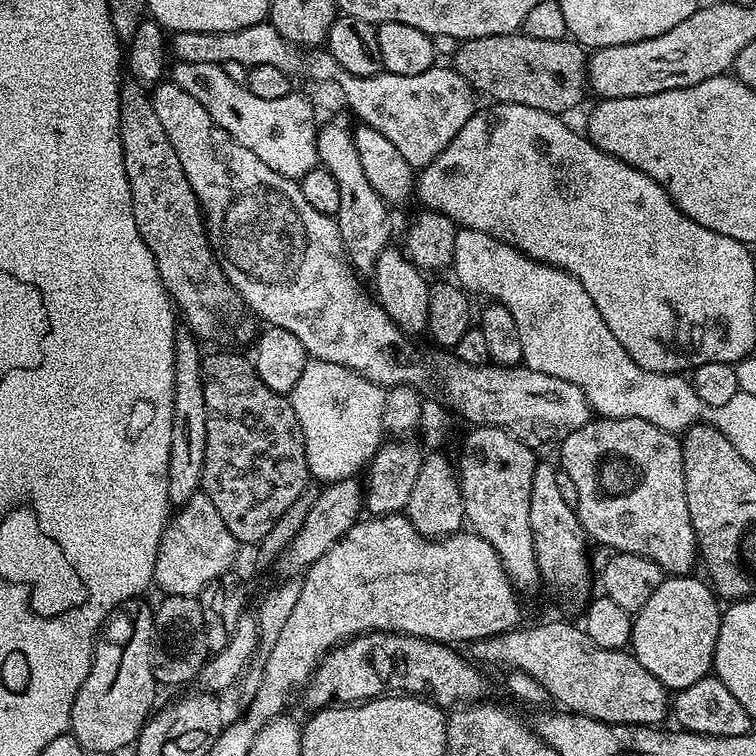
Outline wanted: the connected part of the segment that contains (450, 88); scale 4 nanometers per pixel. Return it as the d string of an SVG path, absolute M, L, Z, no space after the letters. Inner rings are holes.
M271 22L246 26L233 32L173 32L170 36L170 52L171 55L173 52L176 60L182 62L222 65L240 62L248 69L258 67L259 64L271 65L280 67L286 73L304 64L304 72L310 79L333 80L340 84L345 102L352 107L351 115L359 123L374 126L374 130L390 138L390 142L394 142L396 149L402 153L402 158L406 158L406 162L410 162L417 170L434 162L434 158L438 158L438 154L450 146L454 134L466 126L478 108L474 89L451 66L433 66L422 74L407 76L387 71L379 72L376 76L355 76L344 72L327 50L312 50L305 55L298 50L297 45L282 38L282 34L278 34Z

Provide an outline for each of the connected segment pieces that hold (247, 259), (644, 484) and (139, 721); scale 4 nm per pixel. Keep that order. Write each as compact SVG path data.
M161 82L151 89L150 95L154 114L158 114L158 119L162 121L162 130L166 130L166 138L170 138L170 146L174 146L174 154L178 154L178 162L182 162L182 170L186 170L186 178L190 178L190 186L194 186L194 194L200 203L200 210L204 214L204 225L208 227L208 240L212 243L216 261L222 266L226 278L234 286L236 293L240 295L247 311L249 308L254 315L261 316L265 320L263 322L265 325L290 330L290 334L295 334L298 342L302 342L302 346L306 346L311 359L346 366L362 378L374 382L380 388L387 390L399 384L421 386L420 384L426 383L428 372L425 366L412 356L412 344L408 341L411 339L392 321L390 314L386 314L386 310L375 299L369 296L368 300L367 294L364 293L364 288L360 285L361 277L348 261L348 255L342 246L342 234L338 234L335 219L322 214L319 210L314 210L314 206L310 206L310 202L306 202L306 197L302 195L297 181L270 170L270 166L266 166L266 162L262 162L262 158L257 158L255 154L250 154L250 150L246 150L246 146L234 142L234 138L230 138L230 134L226 134L226 130L219 128L214 122L214 118L210 118L210 114L206 114L206 109L195 98L190 98L190 94L186 94L186 90L182 90L171 82Z
M592 418L588 424L582 426L578 430L574 430L564 439L559 441L560 460L562 470L566 474L570 474L570 478L574 481L574 486L578 490L578 502L574 506L576 516L580 520L585 533L593 541L596 540L606 547L612 548L613 553L629 552L630 554L639 554L650 558L664 571L668 576L687 576L693 571L692 568L698 564L698 549L696 547L696 531L690 522L690 506L686 506L686 482L684 481L684 467L682 466L682 450L680 449L680 440L675 435L666 430L662 430L658 426L654 426L650 422L642 422L642 418L622 418L621 420L605 420L603 418Z
M143 599L128 600L120 605L108 617L100 629L96 641L96 650L92 653L92 672L86 674L86 682L82 682L82 690L74 698L74 710L70 735L84 747L85 753L120 752L124 747L135 745L140 737L142 726L154 711L152 703L156 700L158 685L152 673L152 642L154 639L154 608L150 603L143 604Z

